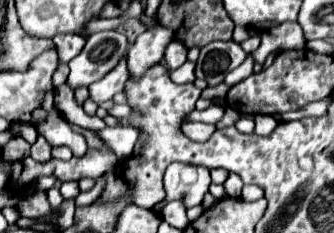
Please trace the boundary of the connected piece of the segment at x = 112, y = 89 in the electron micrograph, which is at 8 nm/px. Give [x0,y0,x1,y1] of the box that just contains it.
[90,58,128,104]

